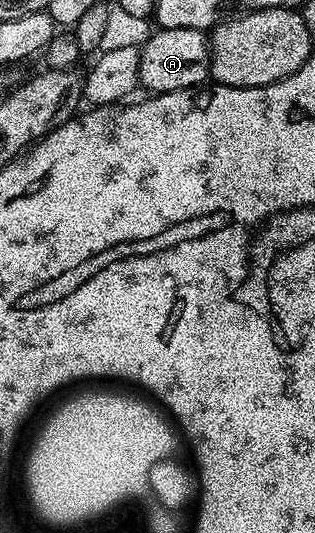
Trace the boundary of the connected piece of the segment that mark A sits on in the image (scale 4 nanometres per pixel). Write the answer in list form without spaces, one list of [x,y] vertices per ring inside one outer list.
[[[158,28],[155,29],[155,34],[147,40],[146,43],[141,43],[138,51],[138,81],[143,87],[147,86],[147,91],[153,92],[154,94],[167,94],[173,90],[189,90],[191,88],[198,88],[203,85],[210,78],[210,44],[207,35],[200,30],[193,30],[192,28],[168,28],[167,30]]]

